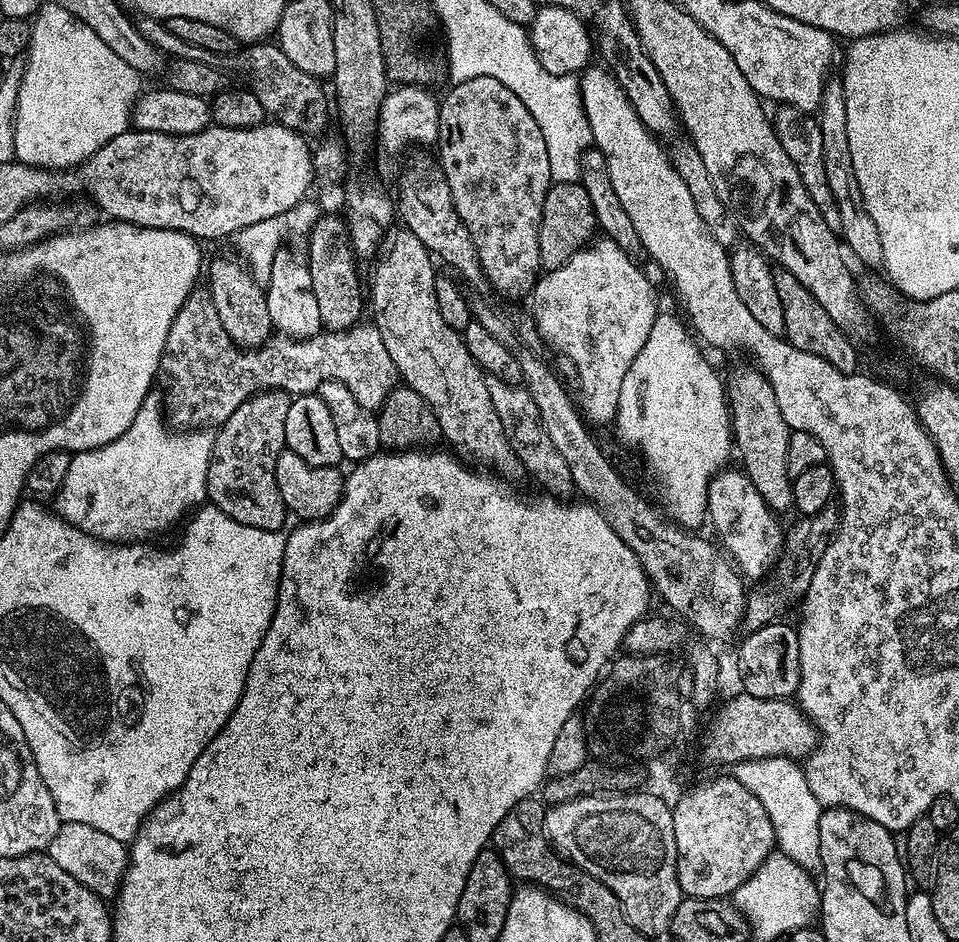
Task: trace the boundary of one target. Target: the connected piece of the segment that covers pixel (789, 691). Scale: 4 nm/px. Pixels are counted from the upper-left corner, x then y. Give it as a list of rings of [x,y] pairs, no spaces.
[[[773,622],[748,632],[736,652],[736,668],[740,671],[740,688],[754,698],[783,700],[795,697],[800,685],[800,659],[798,658],[799,631],[788,624]]]

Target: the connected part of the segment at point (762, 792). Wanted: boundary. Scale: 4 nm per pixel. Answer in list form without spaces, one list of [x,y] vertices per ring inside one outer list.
[[[771,756],[731,765],[730,772],[750,790],[750,794],[754,794],[754,798],[758,798],[758,802],[762,802],[762,810],[766,810],[774,826],[776,848],[807,872],[815,873],[822,862],[818,840],[822,805],[814,798],[810,782],[806,782],[803,767],[788,756]]]

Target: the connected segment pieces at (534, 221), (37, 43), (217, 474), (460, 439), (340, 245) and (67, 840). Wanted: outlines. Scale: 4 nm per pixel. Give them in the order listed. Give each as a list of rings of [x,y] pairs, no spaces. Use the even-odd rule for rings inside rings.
[[[470,78],[470,82],[452,84],[449,89],[440,100],[439,171],[450,186],[458,218],[462,218],[466,230],[470,230],[485,281],[508,296],[527,297],[542,275],[538,230],[546,194],[554,183],[546,138],[542,138],[542,130],[538,130],[538,122],[534,122],[534,114],[526,110],[522,98],[518,98],[514,90],[506,90],[498,78]]]
[[[55,2],[45,3],[31,26],[28,65],[16,94],[16,143],[36,144],[37,168],[71,170],[83,165],[110,138],[129,131],[132,108],[142,95],[142,76],[126,66],[88,24]]]
[[[275,390],[251,396],[215,433],[208,467],[207,499],[247,528],[278,532],[285,527],[284,519],[289,519],[282,490],[278,490],[276,467],[278,454],[286,451],[286,413],[292,402],[289,393]]]
[[[396,226],[385,235],[382,251],[376,262],[376,269],[372,272],[370,316],[372,312],[371,319],[378,334],[382,334],[382,342],[386,342],[386,350],[390,353],[390,358],[394,358],[394,366],[403,383],[422,394],[422,398],[426,398],[426,402],[434,410],[434,418],[438,418],[441,437],[445,441],[449,440],[453,444],[451,447],[461,457],[469,456],[464,457],[469,461],[485,460],[486,463],[493,464],[497,468],[493,469],[500,474],[514,471],[518,468],[516,449],[508,441],[508,435],[504,433],[504,427],[498,418],[498,410],[491,402],[487,376],[476,365],[470,350],[466,350],[463,335],[450,327],[438,310],[438,298],[434,298],[438,269],[435,268],[437,265],[432,253],[426,246],[422,246],[422,242],[418,242],[418,238],[409,228]]]
[[[321,215],[311,233],[312,245],[308,248],[306,263],[314,286],[314,298],[318,301],[318,314],[321,325],[329,332],[338,332],[341,328],[351,328],[361,323],[366,312],[366,296],[360,293],[360,272],[356,269],[358,257],[352,250],[352,239],[348,225],[336,216]]]
[[[70,822],[61,823],[58,834],[54,834],[50,846],[46,849],[46,854],[54,862],[58,862],[58,866],[62,866],[66,874],[78,878],[82,886],[94,890],[94,894],[111,898],[117,895],[128,871],[130,852],[124,848],[127,848],[125,841],[110,838],[110,834],[102,834],[102,830],[94,830],[94,826],[86,826],[82,822]]]

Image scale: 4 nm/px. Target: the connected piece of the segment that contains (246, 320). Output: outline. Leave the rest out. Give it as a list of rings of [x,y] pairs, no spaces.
[[[218,256],[209,261],[206,268],[208,289],[222,328],[231,340],[240,348],[260,348],[274,332],[270,310],[267,309],[266,290],[251,269],[239,257],[232,256]]]

